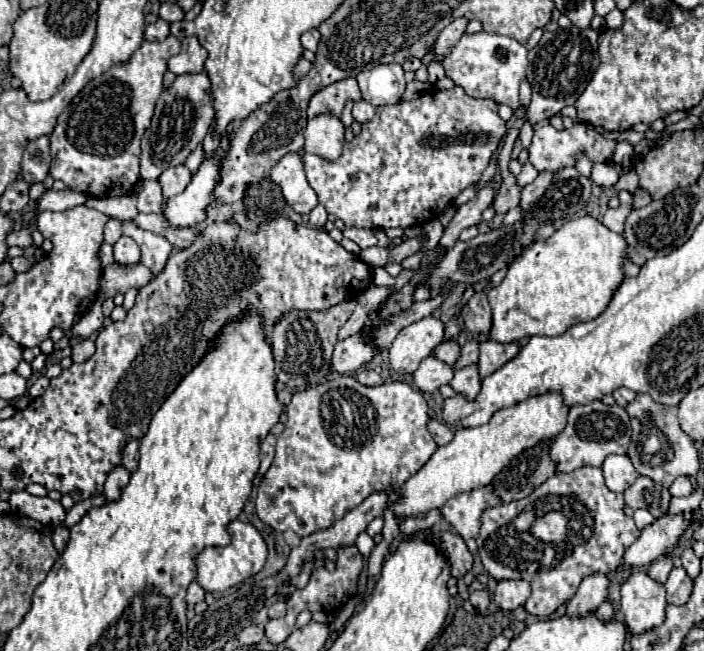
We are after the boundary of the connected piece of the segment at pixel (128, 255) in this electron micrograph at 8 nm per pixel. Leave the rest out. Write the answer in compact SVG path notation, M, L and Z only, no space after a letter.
M120 237L114 245L114 259L120 265L138 265L140 263L140 247L130 237Z

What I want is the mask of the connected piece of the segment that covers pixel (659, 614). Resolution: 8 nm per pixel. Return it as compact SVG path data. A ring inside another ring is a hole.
M636 569L622 585L622 613L624 623L632 635L646 633L648 629L664 623L666 591L662 583L656 583L644 571Z

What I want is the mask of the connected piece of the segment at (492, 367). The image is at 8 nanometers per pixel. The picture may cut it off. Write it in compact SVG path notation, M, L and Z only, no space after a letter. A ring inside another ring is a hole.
M492 339L480 343L480 361L478 361L480 379L484 379L488 373L494 373L504 363L514 359L518 351L520 351L518 343L498 343Z

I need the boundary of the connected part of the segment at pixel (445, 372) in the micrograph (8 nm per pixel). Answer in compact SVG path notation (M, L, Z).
M426 357L418 369L412 373L414 377L414 385L422 391L422 393L434 393L438 391L442 385L450 383L454 371L450 365L438 361L436 357Z

